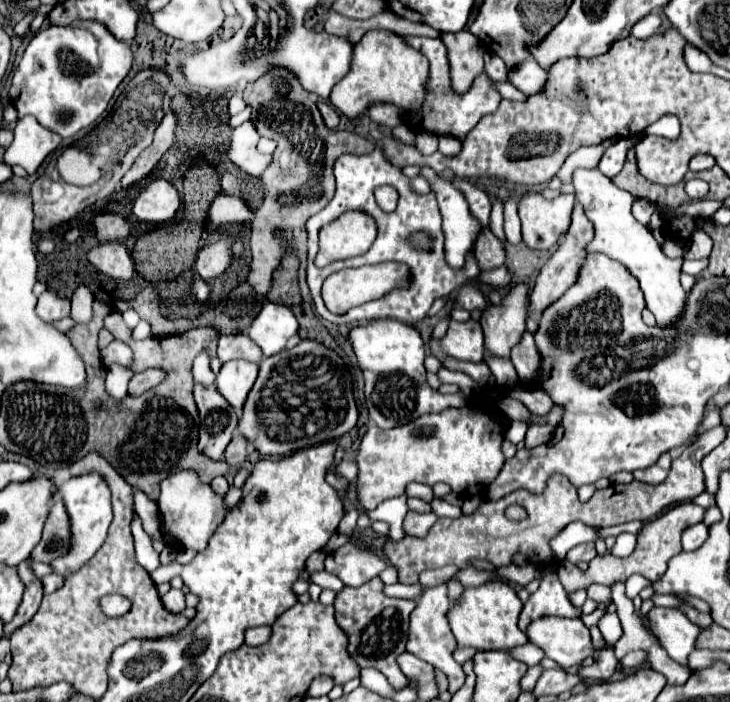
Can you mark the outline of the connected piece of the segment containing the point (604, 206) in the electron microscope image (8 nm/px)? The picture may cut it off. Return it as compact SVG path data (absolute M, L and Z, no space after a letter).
M598 168L594 170L576 170L574 172L574 190L576 200L584 206L584 212L588 214L588 220L594 224L594 240L588 246L588 252L600 252L606 254L612 260L618 260L624 264L632 276L640 282L640 288L644 292L648 310L656 316L658 326L670 326L674 324L682 310L684 310L684 298L686 292L680 286L680 268L684 258L668 258L654 236L632 216L632 204L634 196L620 190L610 178L606 178Z

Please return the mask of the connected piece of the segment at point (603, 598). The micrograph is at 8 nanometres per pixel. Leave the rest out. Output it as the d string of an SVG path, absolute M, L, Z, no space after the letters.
M592 584L586 588L588 590L588 598L592 598L594 602L610 602L610 588L608 586L600 586L600 584Z

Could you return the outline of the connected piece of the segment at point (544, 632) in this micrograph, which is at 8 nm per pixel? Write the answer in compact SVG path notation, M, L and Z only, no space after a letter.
M540 618L528 626L526 634L560 666L580 664L594 654L590 632L576 618Z

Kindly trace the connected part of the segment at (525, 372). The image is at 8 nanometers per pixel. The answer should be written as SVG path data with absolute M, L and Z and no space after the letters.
M528 330L522 334L520 342L512 348L510 360L512 360L514 368L516 368L518 378L520 378L522 384L534 382L540 360L534 356L534 338L532 338L532 334Z

